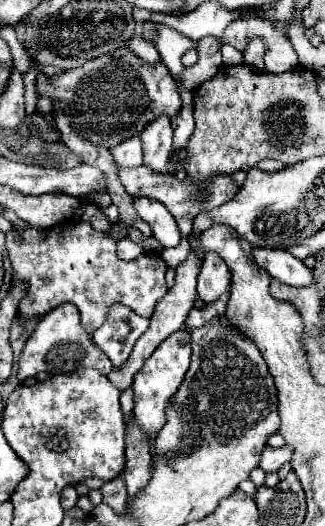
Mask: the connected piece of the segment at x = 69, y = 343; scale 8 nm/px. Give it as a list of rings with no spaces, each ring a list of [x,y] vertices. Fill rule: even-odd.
[[[70,302],[60,304],[60,306],[56,306],[54,310],[50,310],[48,314],[42,316],[42,320],[38,322],[36,330],[32,332],[32,336],[28,338],[28,342],[22,350],[20,364],[18,364],[18,380],[24,382],[26,378],[36,376],[38,372],[46,372],[46,368],[52,368],[52,356],[84,356],[80,366],[94,366],[100,372],[110,372],[112,370],[110,358],[102,354],[102,350],[94,344],[92,336],[82,328],[80,314],[76,310],[76,306],[70,304]]]

